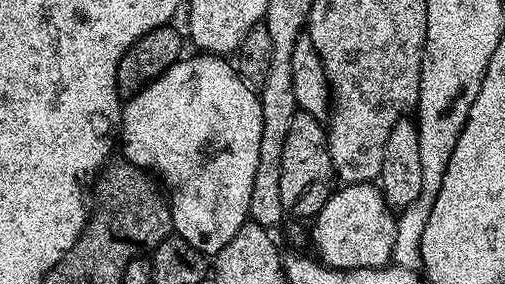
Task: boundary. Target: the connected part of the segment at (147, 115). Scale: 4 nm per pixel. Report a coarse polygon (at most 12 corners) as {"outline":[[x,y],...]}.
{"outline":[[187,55],[121,105],[125,163],[217,256],[248,223],[262,102]]}

